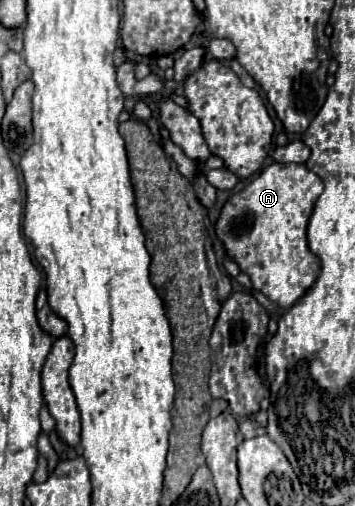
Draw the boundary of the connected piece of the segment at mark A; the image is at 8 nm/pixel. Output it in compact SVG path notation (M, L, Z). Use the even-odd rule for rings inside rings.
M273 162L247 188L243 188L227 200L217 220L217 236L223 242L227 254L239 264L241 272L245 272L251 278L255 290L263 292L271 302L279 304L285 310L293 306L301 298L301 294L305 294L305 290L315 282L321 270L319 258L307 248L307 222L321 192L321 178L315 172L311 172L305 164Z

